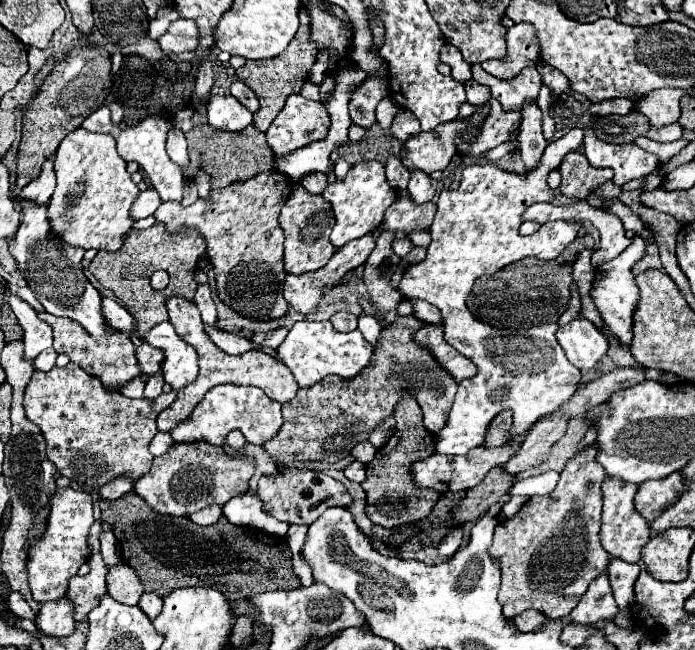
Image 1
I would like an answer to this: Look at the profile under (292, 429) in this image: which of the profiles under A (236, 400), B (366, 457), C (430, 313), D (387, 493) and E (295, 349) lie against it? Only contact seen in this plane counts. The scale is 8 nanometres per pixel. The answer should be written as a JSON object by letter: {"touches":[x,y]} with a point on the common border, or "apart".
{"A":{"touches":[278,429]},"B":{"touches":[356,445]},"C":{"touches":[420,319]},"D":{"touches":[419,407]},"E":{"touches":[333,376]}}

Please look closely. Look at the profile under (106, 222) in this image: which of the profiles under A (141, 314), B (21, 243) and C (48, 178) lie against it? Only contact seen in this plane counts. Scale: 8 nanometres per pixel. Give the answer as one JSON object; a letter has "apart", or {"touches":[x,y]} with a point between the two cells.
{"A":{"touches":[120,247]},"B":{"touches":[58,237]},"C":{"touches":[55,180]}}

